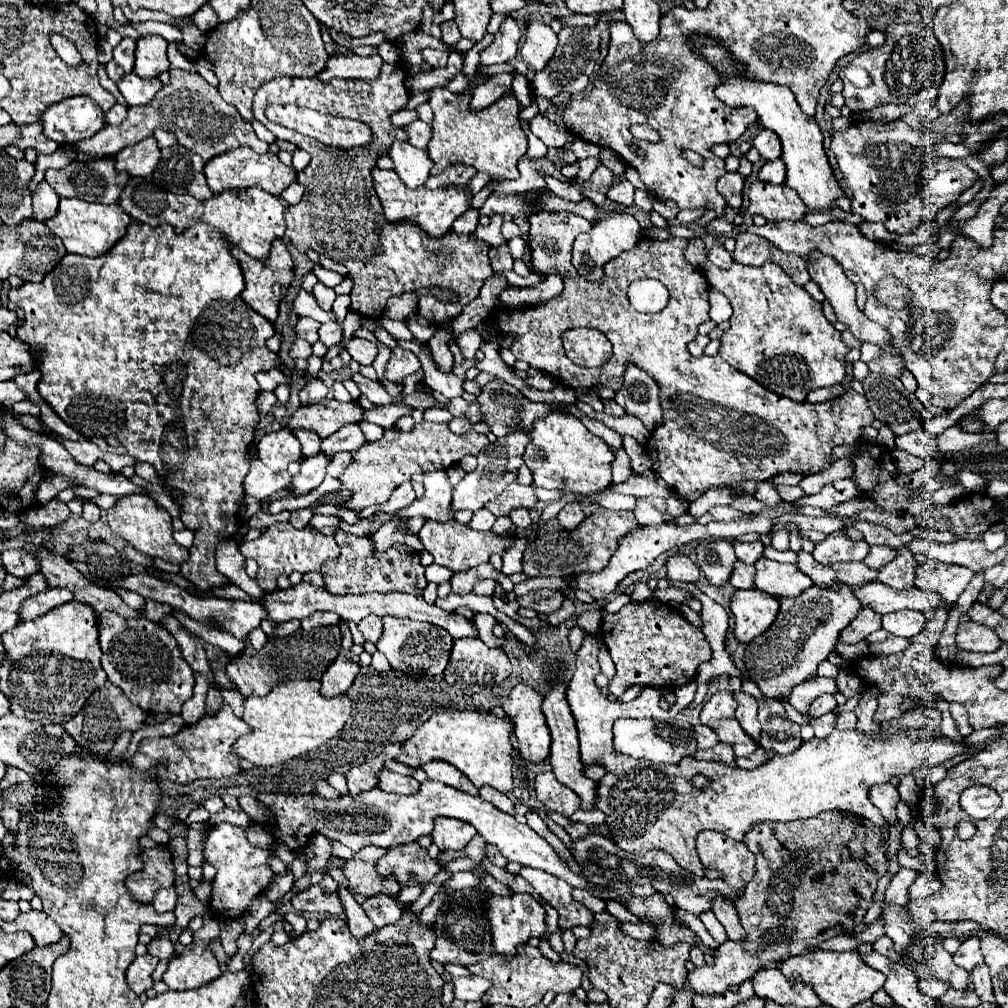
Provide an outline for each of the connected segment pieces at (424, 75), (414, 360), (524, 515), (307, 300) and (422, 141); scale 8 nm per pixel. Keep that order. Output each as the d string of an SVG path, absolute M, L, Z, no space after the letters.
M450 53L446 67L440 67L440 69L424 69L424 71L416 73L414 77L410 77L406 81L406 85L408 85L408 89L412 93L430 91L434 87L444 87L450 79L454 79L462 71L462 65L464 65L464 59L458 53Z
M394 347L392 357L390 357L388 365L386 365L386 377L390 381L400 383L400 381L404 381L406 375L412 375L412 373L416 373L420 369L422 369L422 365L420 365L418 357L412 351L402 349L402 347Z
M514 509L512 513L508 513L508 517L514 521L516 527L528 527L530 525L530 519L528 519L528 511L526 509Z
M300 289L296 301L294 301L294 311L298 313L298 317L312 317L320 323L328 323L328 321L336 321L336 315L332 311L322 311L316 297L306 293L304 289Z
M414 121L406 129L408 129L408 143L418 149L426 149L426 145L432 137L432 127L424 121Z

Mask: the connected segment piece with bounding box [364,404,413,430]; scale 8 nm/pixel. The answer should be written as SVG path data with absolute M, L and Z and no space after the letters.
M402 404L379 406L375 409L365 410L365 420L381 425L385 430L391 429L392 425L402 416L411 415L413 409Z

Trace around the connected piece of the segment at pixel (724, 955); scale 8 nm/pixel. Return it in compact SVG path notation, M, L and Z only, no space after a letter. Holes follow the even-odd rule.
M844 811L820 813L818 817L808 821L756 825L756 829L752 829L752 833L748 833L744 841L748 849L756 855L756 875L744 889L744 901L736 905L740 923L748 933L748 941L744 941L744 945L736 945L734 941L722 943L722 947L718 947L716 951L714 965L698 967L688 975L688 985L698 995L724 993L730 985L744 983L762 967L782 963L792 955L802 955L806 953L808 947L816 947L822 941L842 935L840 929L860 925L866 915L866 909L872 903L876 883L888 869L888 859L880 849L882 843L880 831L868 819ZM856 821L864 821L868 825L868 857L860 861L852 861L848 853L844 853L844 845L842 845L844 841L852 839L852 825Z

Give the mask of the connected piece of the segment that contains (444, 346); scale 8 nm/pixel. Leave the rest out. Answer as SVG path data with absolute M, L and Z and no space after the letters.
M440 329L440 331L432 337L432 341L430 341L430 351L432 351L434 363L438 365L438 369L440 369L442 373L452 371L452 365L454 365L454 361L452 361L454 357L452 357L452 353L450 353L450 349L448 349L448 341L450 341L450 339L452 339L452 333Z

